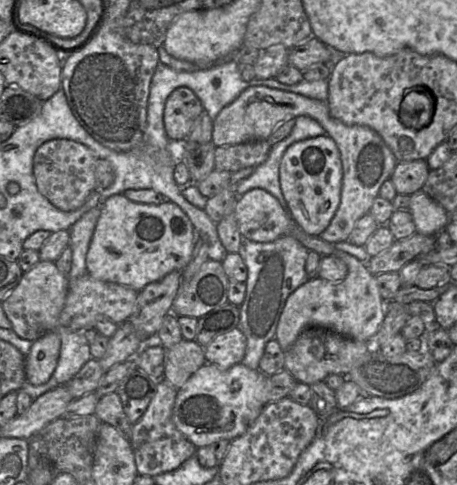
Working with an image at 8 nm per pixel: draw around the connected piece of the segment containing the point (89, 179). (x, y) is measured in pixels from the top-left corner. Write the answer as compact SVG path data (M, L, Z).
M73 140L46 141L36 150L33 158L33 174L39 193L59 210L74 211L80 208L96 189L97 159L92 150Z

